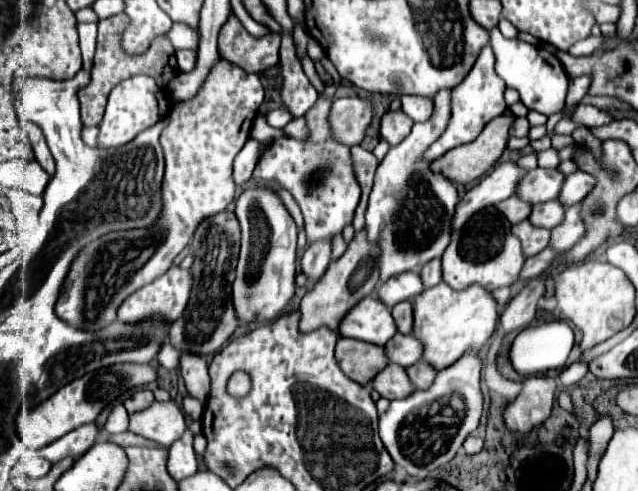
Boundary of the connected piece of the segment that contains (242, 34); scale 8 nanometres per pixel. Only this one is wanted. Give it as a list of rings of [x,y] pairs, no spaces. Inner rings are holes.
[[[232,16],[218,36],[218,52],[224,60],[244,68],[246,72],[260,74],[266,68],[276,66],[280,48],[280,34],[268,34],[264,38],[252,38],[240,20]]]

